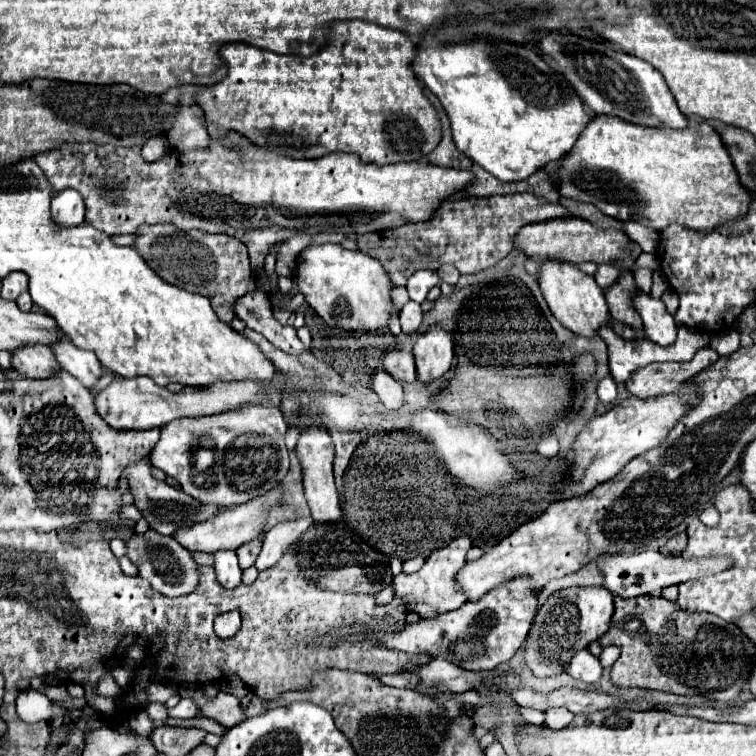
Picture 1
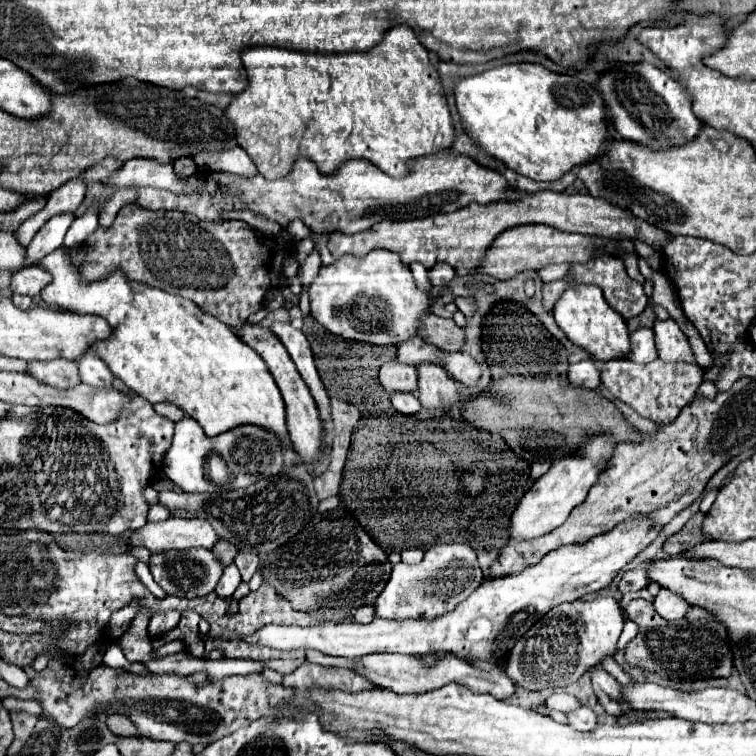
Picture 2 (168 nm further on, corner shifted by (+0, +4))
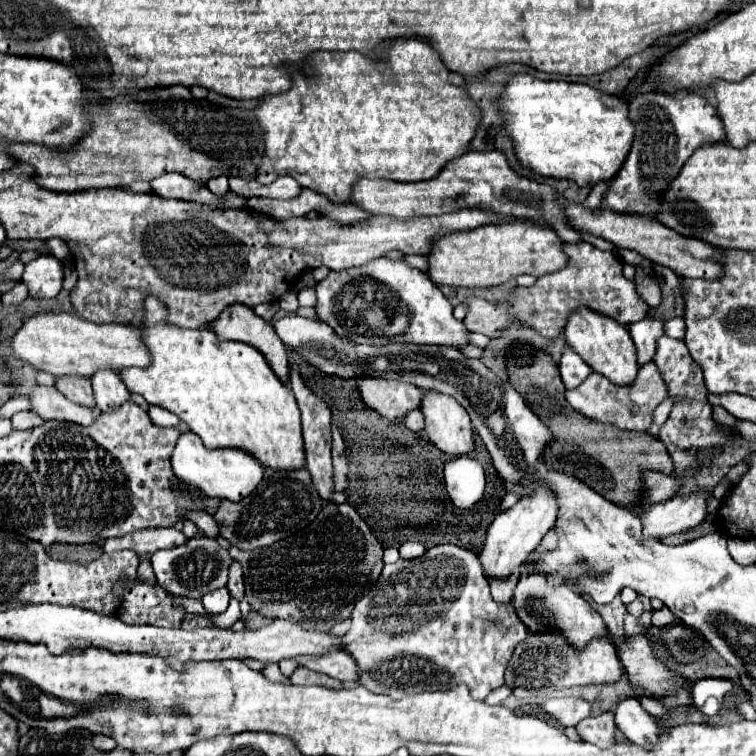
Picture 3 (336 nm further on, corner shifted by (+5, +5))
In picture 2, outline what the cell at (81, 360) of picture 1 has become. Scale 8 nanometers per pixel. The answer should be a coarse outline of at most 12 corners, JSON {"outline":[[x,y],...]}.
{"outline":[[91,352],[77,360],[83,384],[111,388],[113,372]]}

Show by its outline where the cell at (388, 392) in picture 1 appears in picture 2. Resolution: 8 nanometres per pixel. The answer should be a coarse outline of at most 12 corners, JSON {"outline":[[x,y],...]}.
{"outline":[[391,394],[391,404],[405,416],[421,412],[413,394]]}

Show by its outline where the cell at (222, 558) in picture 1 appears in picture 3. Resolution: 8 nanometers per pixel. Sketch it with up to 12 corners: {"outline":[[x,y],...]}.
{"outline":[[228,587],[202,597],[206,613],[218,615],[228,609]]}

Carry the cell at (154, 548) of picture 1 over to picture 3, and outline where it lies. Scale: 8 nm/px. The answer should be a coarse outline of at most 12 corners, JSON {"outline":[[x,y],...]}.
{"outline":[[194,537],[150,557],[158,585],[200,599],[228,581],[232,557]]}

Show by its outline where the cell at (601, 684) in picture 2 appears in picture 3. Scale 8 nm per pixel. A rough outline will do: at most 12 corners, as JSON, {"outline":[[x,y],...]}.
{"outline":[[620,697],[612,713],[628,741],[650,749],[660,727],[636,697]]}

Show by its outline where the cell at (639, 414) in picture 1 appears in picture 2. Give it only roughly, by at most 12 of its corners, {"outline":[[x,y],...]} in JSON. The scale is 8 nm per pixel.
{"outline":[[593,436],[553,462],[517,504],[513,540],[561,526],[609,466],[615,444]]}

